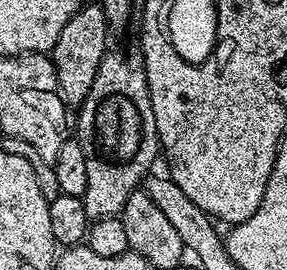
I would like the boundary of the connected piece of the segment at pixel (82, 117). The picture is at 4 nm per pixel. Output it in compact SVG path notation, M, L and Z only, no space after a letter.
M106 51L103 62L99 62L99 74L95 74L95 82L91 85L87 98L76 109L75 138L79 146L83 146L83 158L87 158L87 190L83 199L90 221L120 216L127 198L131 198L131 194L142 187L145 177L150 175L152 168L149 167L159 160L155 114L147 86L145 61L142 60L140 51Z

